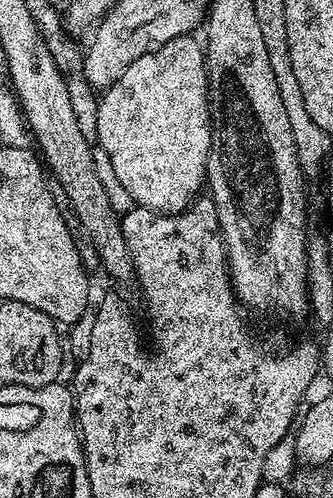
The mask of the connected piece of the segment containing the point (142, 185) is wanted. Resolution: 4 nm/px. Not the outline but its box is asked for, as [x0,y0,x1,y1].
[97,35,211,212]

